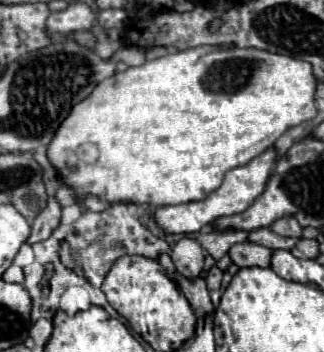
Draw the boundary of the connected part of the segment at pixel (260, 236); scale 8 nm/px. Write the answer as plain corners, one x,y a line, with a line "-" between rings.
259,228
259,230
253,230
249,232
247,236
249,242
255,242
255,244
261,244
269,250
277,250
277,248
283,248
283,250
291,250
295,244
297,244
297,238
283,238
283,236
277,236
273,230
269,228

